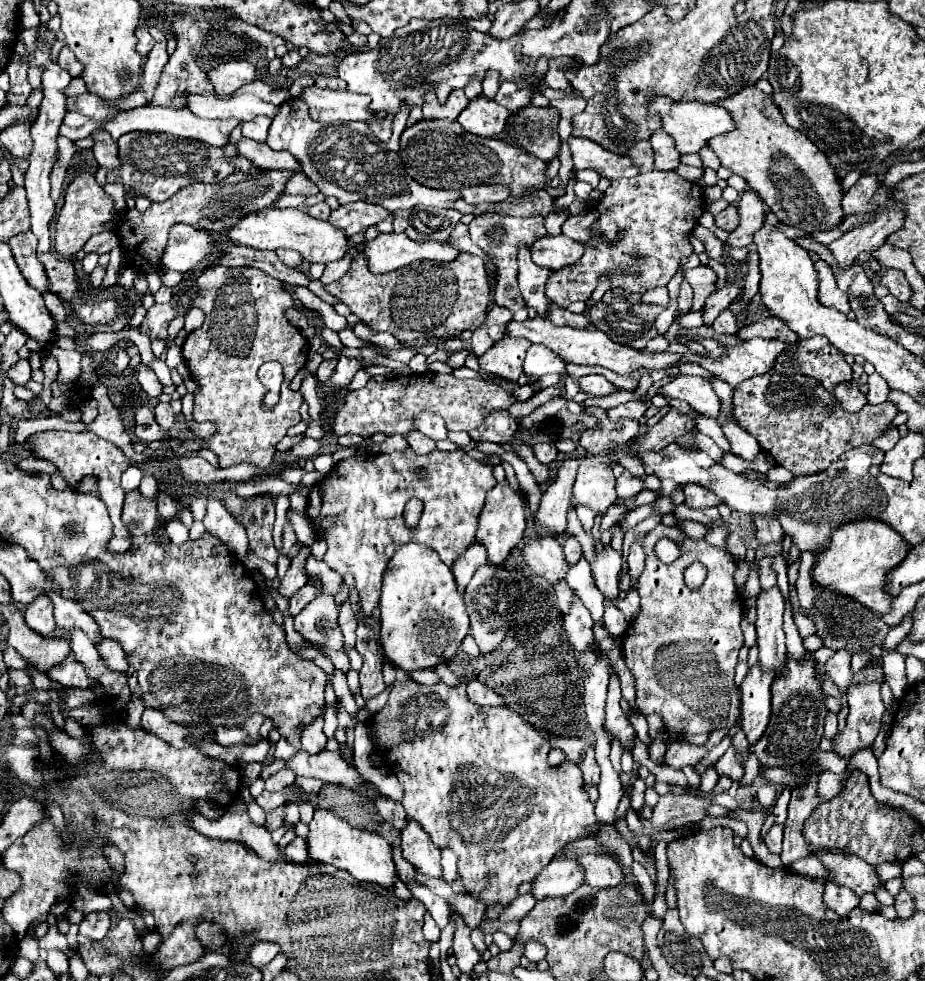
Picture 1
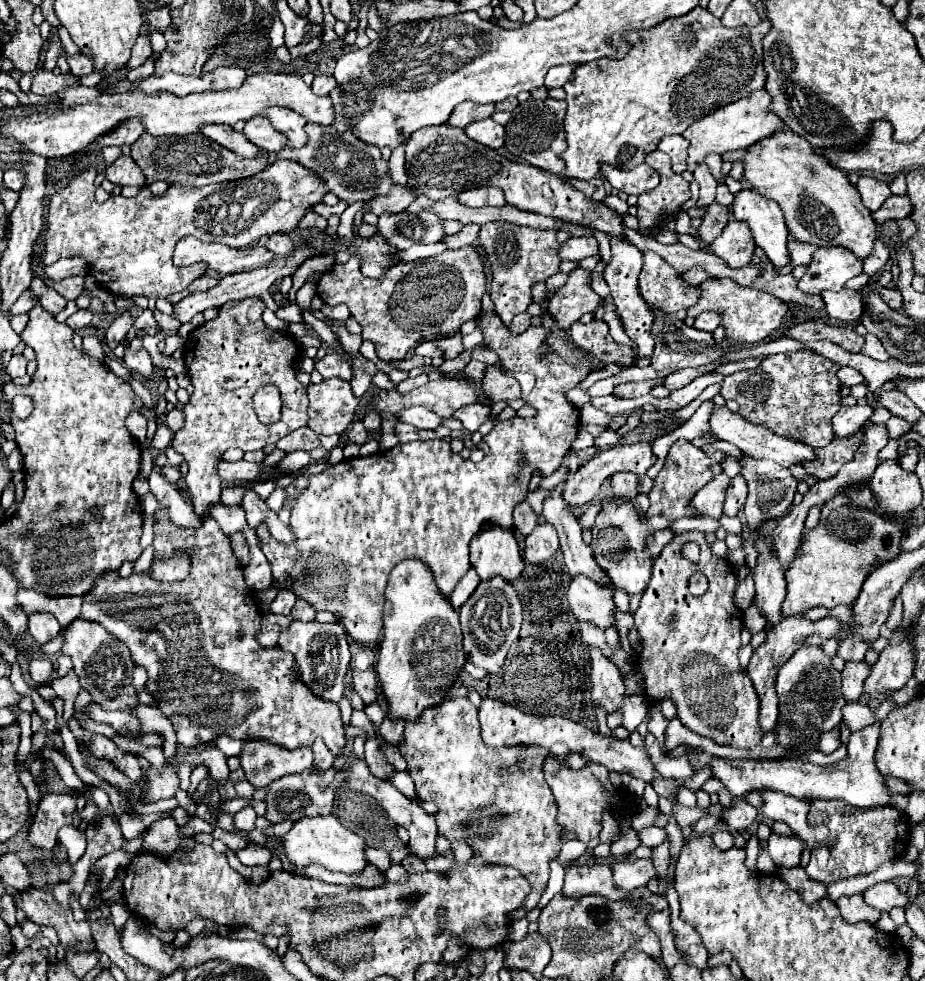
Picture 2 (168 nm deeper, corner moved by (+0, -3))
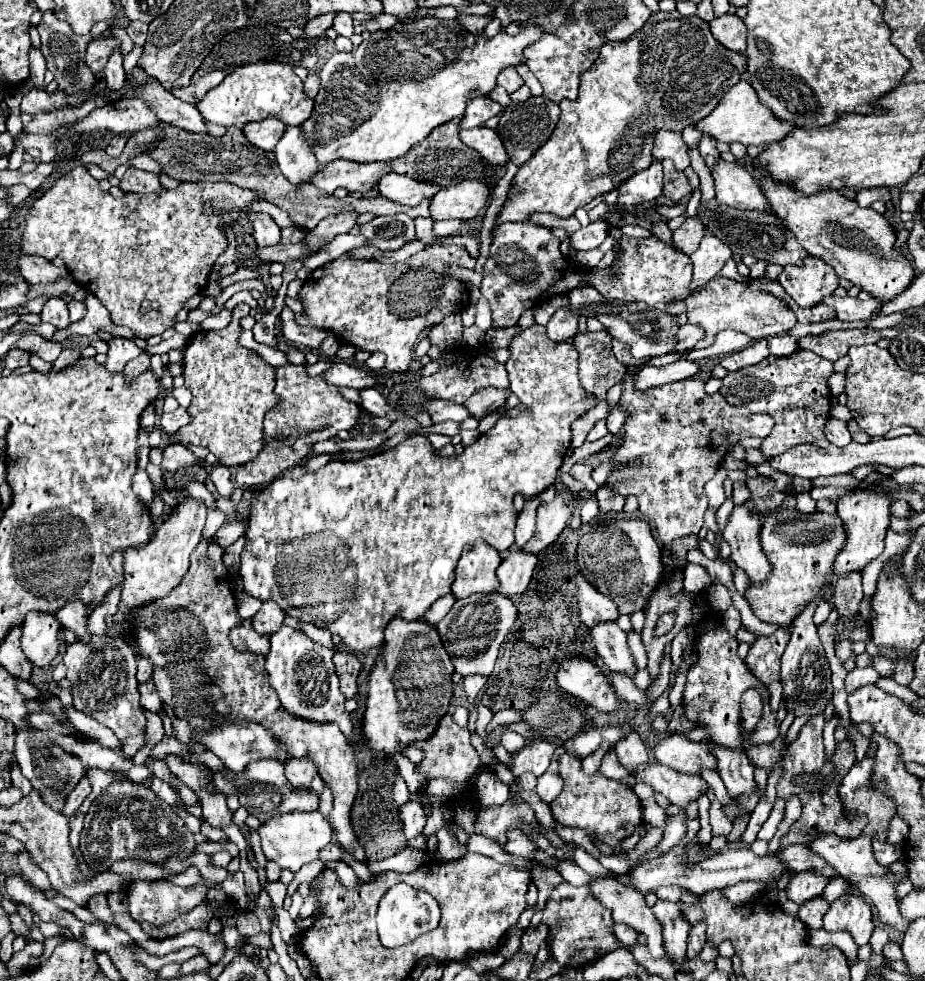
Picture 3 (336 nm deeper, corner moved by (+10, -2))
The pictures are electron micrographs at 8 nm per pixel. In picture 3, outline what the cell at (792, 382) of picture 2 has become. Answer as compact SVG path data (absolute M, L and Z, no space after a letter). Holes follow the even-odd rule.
M798 350L790 356L770 356L754 366L728 372L722 380L722 396L734 406L746 406L750 412L762 412L774 418L770 436L762 442L764 456L784 454L788 448L798 444L828 446L824 438L824 426L830 418L830 390L828 378L832 376L832 362L810 352Z

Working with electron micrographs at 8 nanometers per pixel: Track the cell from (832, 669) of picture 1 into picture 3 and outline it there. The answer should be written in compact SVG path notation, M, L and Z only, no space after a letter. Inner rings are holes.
M854 668L854 670L848 672L848 676L846 676L846 692L852 694L852 692L858 690L860 686L876 684L878 678L880 678L880 674L878 674L874 668Z

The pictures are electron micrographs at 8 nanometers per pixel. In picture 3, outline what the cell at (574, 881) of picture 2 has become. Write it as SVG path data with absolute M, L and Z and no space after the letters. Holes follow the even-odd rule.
M598 878L590 884L590 888L602 906L612 912L614 922L624 922L636 932L646 934L646 944L654 958L666 956L662 946L662 926L658 926L658 918L654 918L652 908L646 906L644 894L638 894L636 890L610 878Z

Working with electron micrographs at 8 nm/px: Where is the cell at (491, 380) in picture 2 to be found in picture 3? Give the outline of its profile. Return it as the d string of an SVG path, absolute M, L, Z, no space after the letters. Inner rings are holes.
M484 388L484 390L478 390L474 392L466 402L464 406L470 410L470 416L474 416L476 420L484 418L486 414L498 410L506 396L510 394L510 390L498 390L498 388Z

